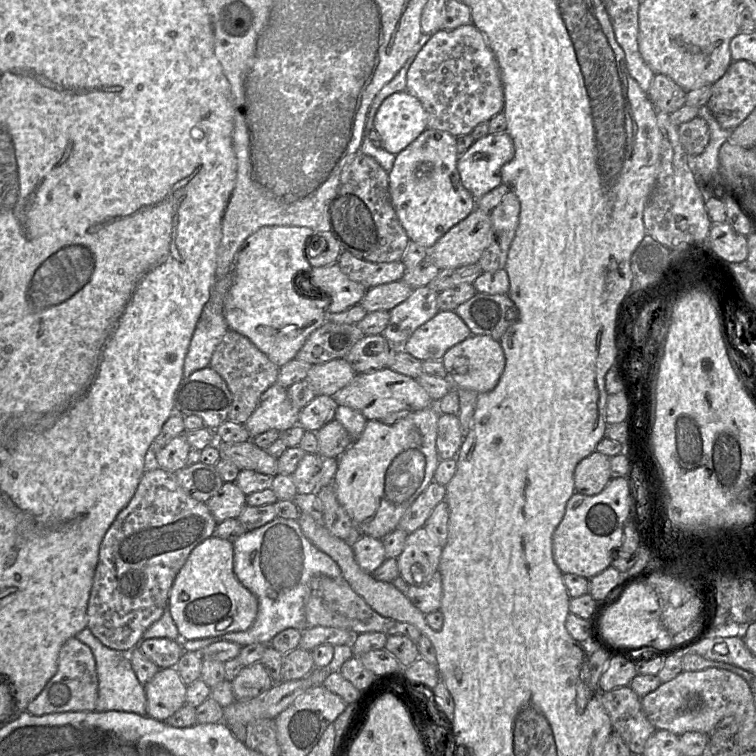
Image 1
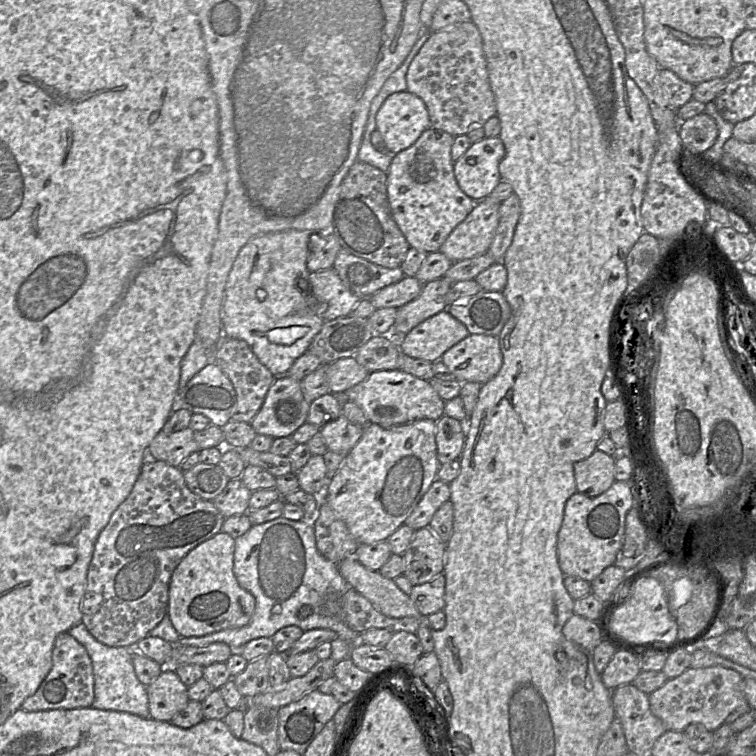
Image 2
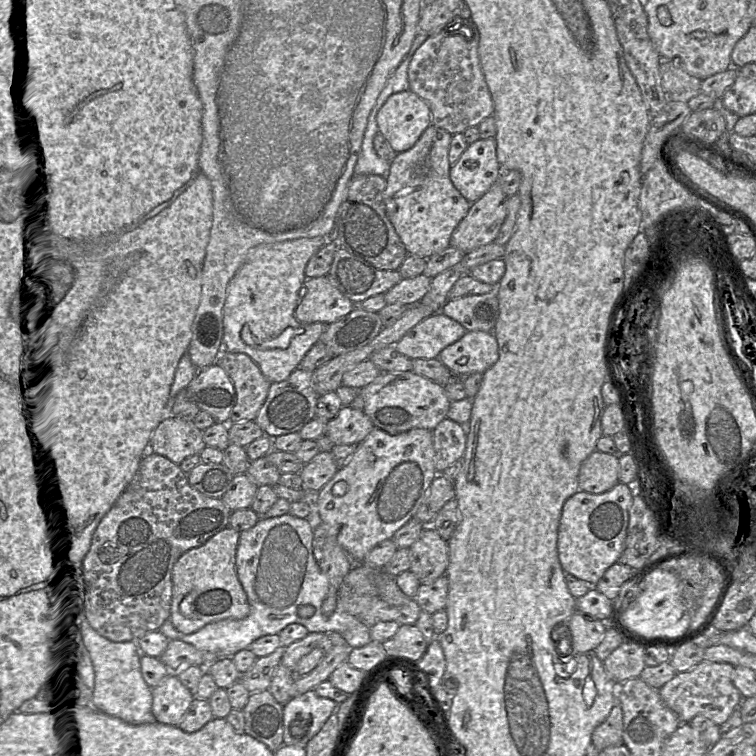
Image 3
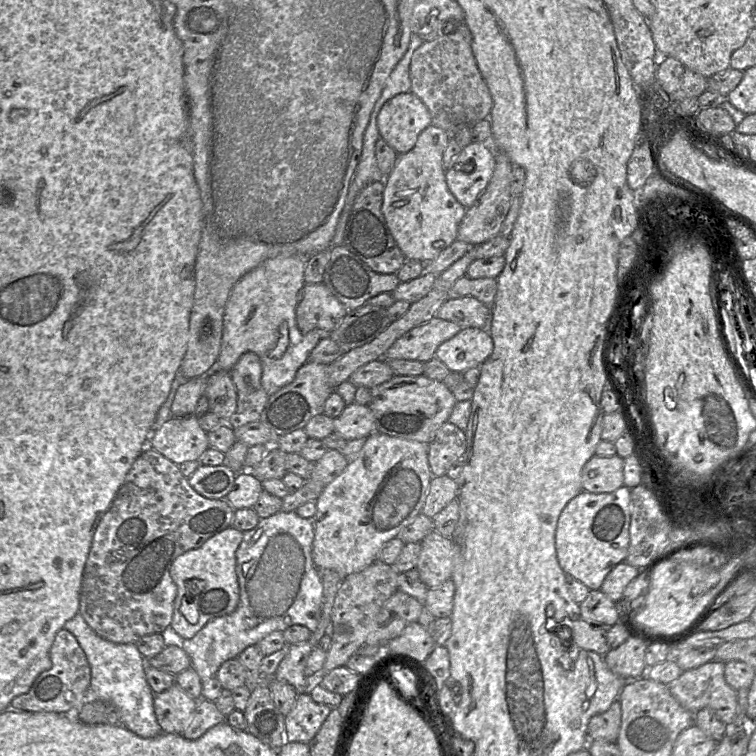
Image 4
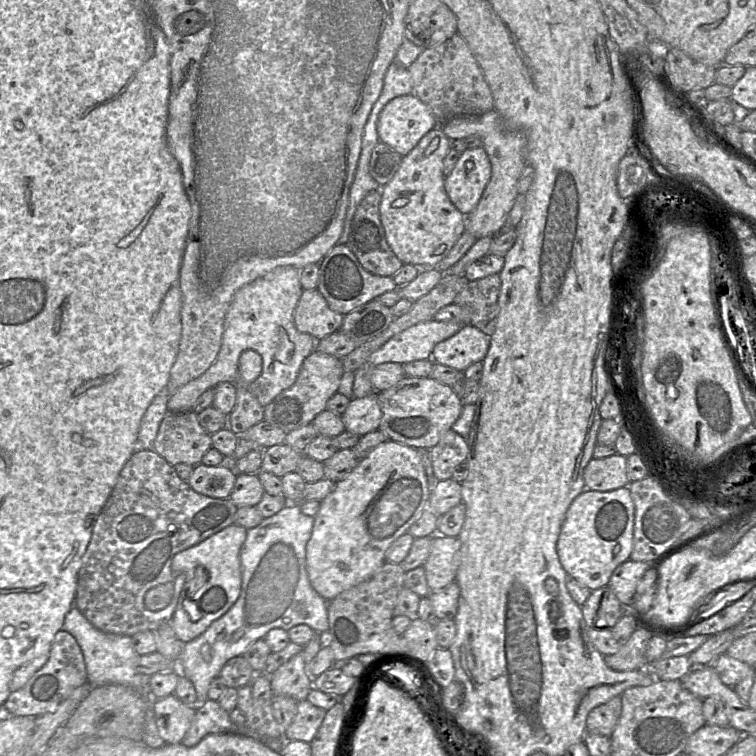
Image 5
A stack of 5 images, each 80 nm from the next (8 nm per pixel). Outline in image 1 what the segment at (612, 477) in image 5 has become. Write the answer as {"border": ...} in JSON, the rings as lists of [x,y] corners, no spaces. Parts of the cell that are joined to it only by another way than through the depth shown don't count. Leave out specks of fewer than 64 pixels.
{"border":[[[593,451],[574,469],[575,492],[592,496],[600,493],[611,479],[610,457]]]}

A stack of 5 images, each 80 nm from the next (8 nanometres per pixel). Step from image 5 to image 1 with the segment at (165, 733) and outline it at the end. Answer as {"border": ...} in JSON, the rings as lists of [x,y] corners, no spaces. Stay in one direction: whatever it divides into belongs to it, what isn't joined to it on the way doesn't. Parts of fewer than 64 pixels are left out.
{"border":[[[176,668],[159,669],[156,675],[144,684],[147,697],[147,715],[159,721],[165,721],[186,703],[187,685],[181,679]]]}

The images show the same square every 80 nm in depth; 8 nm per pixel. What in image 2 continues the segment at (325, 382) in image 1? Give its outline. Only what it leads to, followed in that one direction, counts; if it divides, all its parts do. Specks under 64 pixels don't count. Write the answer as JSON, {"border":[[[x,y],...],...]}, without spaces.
{"border":[[[354,357],[338,359],[327,365],[330,392],[345,392],[367,378],[369,372]]]}

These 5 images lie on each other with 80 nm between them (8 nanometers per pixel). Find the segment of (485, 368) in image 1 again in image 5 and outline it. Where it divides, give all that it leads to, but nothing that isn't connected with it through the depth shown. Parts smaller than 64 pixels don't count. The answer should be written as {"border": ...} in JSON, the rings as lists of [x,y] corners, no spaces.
{"border":[[[466,324],[453,336],[437,343],[432,351],[435,363],[464,371],[471,364],[483,361],[489,349],[490,336]]]}

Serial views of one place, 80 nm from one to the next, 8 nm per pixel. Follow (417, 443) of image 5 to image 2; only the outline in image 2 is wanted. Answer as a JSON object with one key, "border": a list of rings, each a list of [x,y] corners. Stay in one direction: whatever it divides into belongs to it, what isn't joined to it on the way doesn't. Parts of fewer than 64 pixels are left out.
{"border":[[[381,370],[369,373],[366,379],[346,391],[348,401],[357,404],[368,423],[385,428],[407,424],[420,419],[437,421],[444,415],[445,401],[431,383],[402,370]]]}

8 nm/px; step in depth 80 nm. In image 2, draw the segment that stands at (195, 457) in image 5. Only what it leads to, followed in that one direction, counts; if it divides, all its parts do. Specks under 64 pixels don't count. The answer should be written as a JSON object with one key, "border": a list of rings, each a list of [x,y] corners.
{"border":[[[189,427],[173,433],[161,430],[148,446],[148,460],[164,461],[179,467],[191,453],[200,450],[194,439],[194,431]]]}

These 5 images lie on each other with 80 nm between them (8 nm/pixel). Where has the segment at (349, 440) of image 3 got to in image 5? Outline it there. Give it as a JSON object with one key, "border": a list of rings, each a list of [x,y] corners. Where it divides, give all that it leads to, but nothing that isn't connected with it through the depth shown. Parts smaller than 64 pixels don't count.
{"border":[[[373,391],[362,398],[350,400],[346,410],[341,415],[345,430],[358,436],[379,428],[381,409],[378,402],[378,392]]]}

